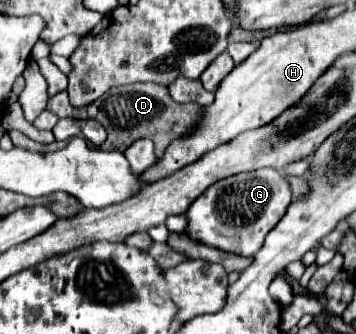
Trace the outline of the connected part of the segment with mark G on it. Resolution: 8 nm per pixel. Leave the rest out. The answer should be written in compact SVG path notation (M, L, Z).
M257 169L213 183L185 211L185 235L207 247L251 257L263 247L265 235L281 221L291 203L291 189L277 169Z

